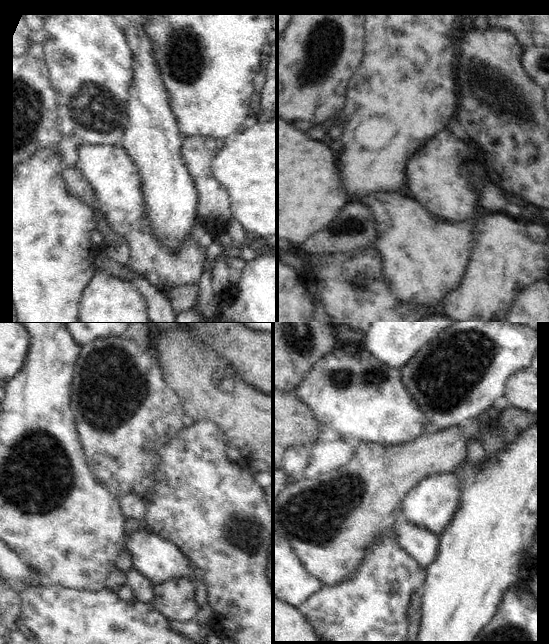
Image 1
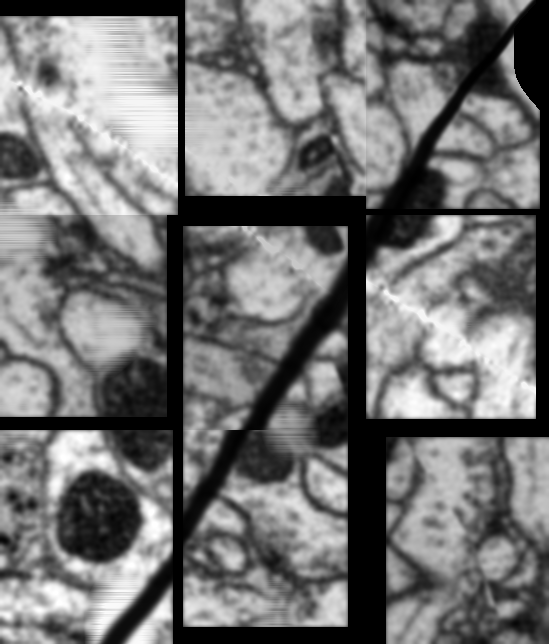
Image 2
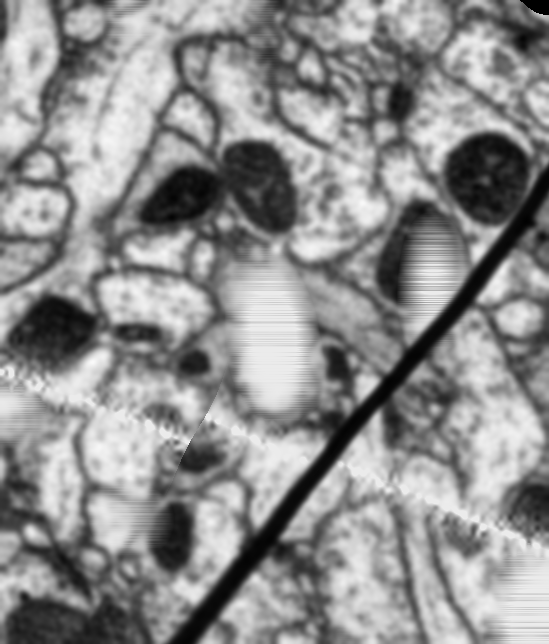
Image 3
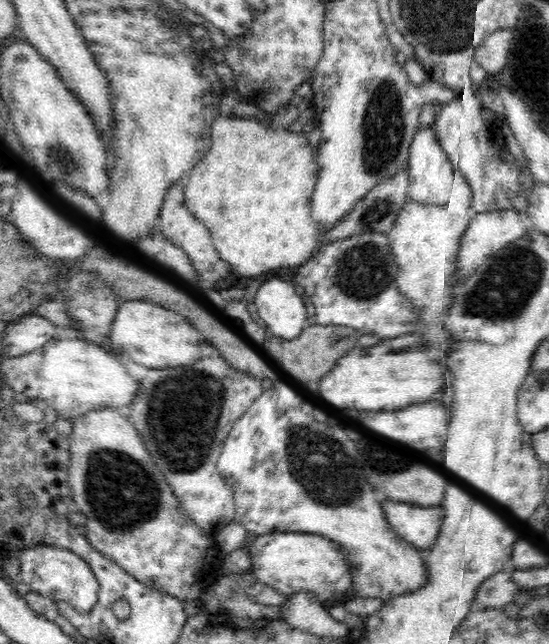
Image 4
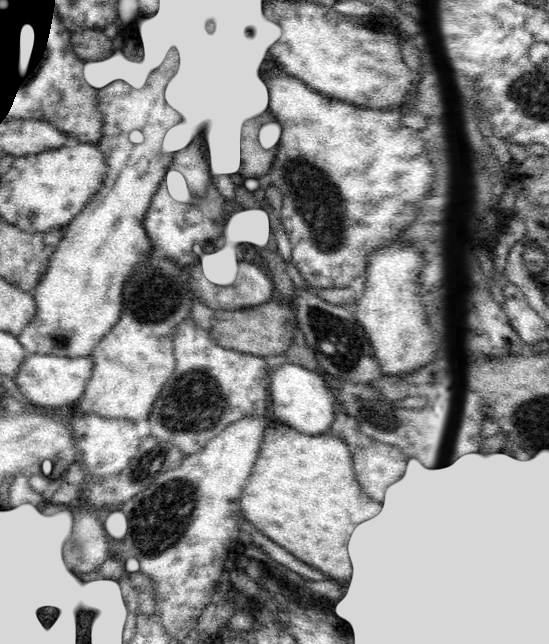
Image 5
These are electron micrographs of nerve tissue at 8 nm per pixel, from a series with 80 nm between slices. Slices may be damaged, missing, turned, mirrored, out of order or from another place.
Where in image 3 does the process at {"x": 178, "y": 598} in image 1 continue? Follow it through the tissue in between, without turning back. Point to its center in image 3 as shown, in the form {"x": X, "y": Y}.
{"x": 309, "y": 69}

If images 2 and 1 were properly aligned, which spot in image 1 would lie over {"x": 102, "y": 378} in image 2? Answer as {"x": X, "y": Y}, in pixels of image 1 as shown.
{"x": 82, "y": 355}

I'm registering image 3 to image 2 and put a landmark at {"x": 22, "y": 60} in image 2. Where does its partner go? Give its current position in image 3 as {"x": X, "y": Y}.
{"x": 413, "y": 611}

